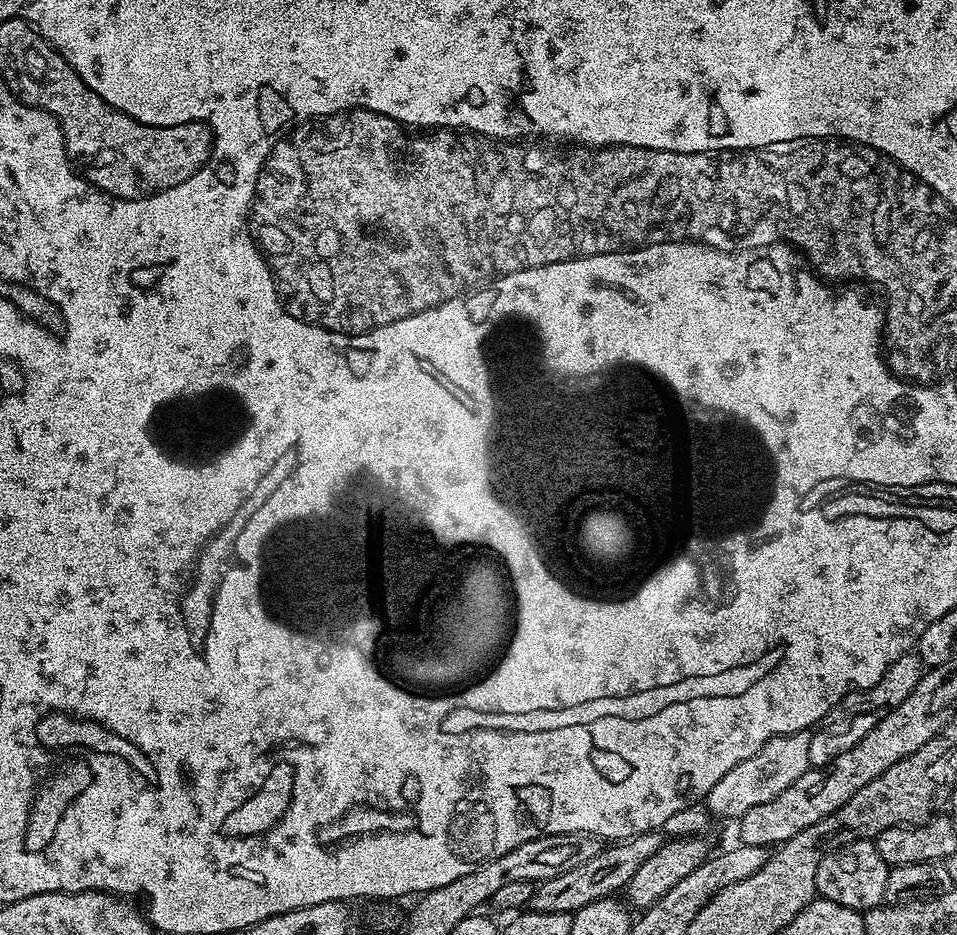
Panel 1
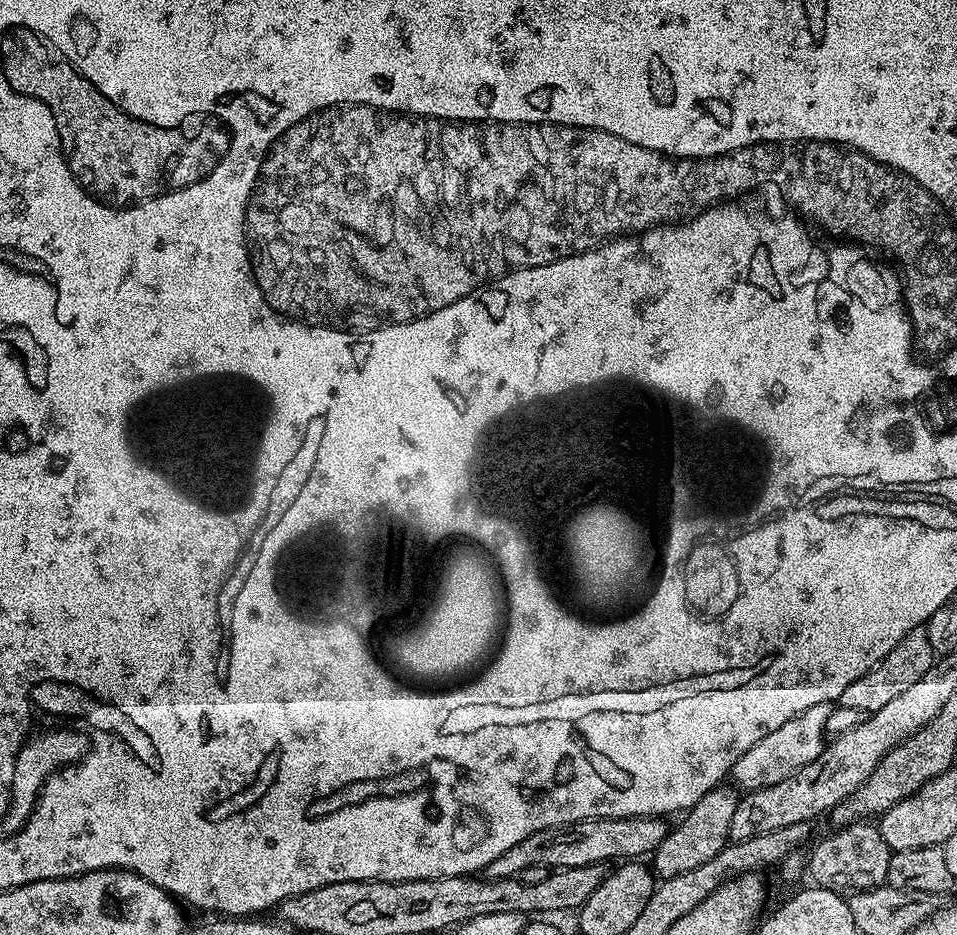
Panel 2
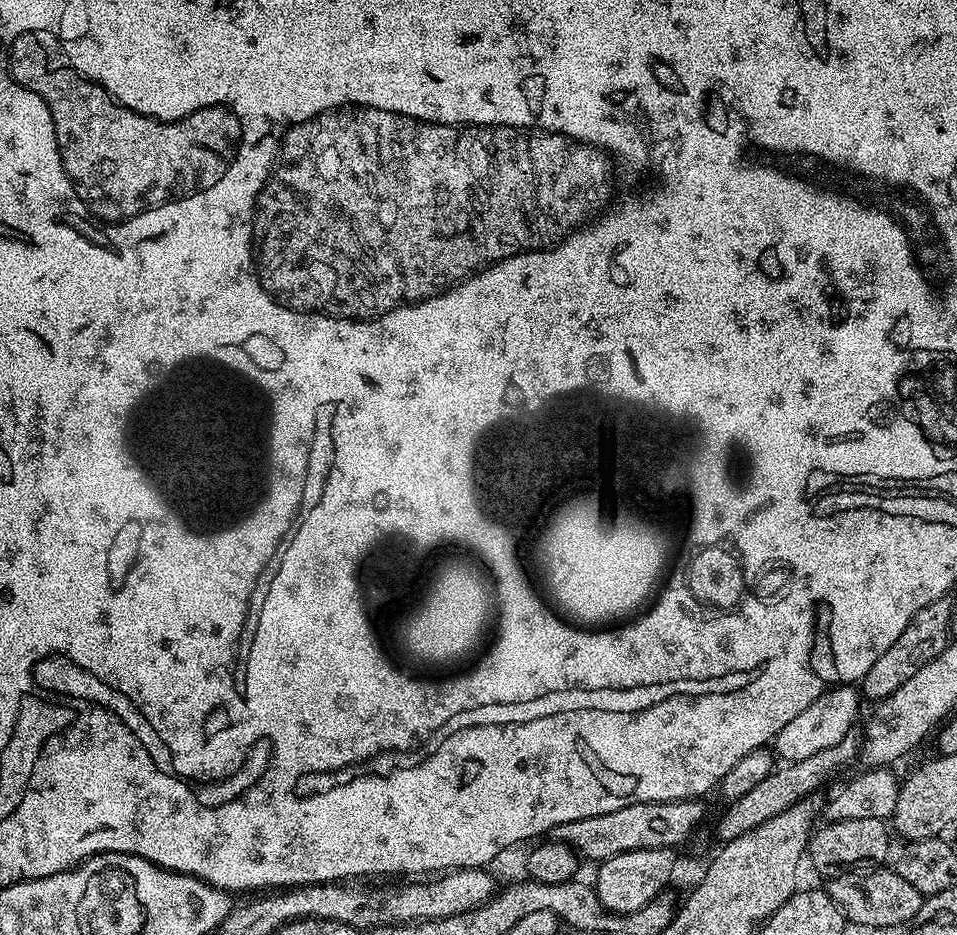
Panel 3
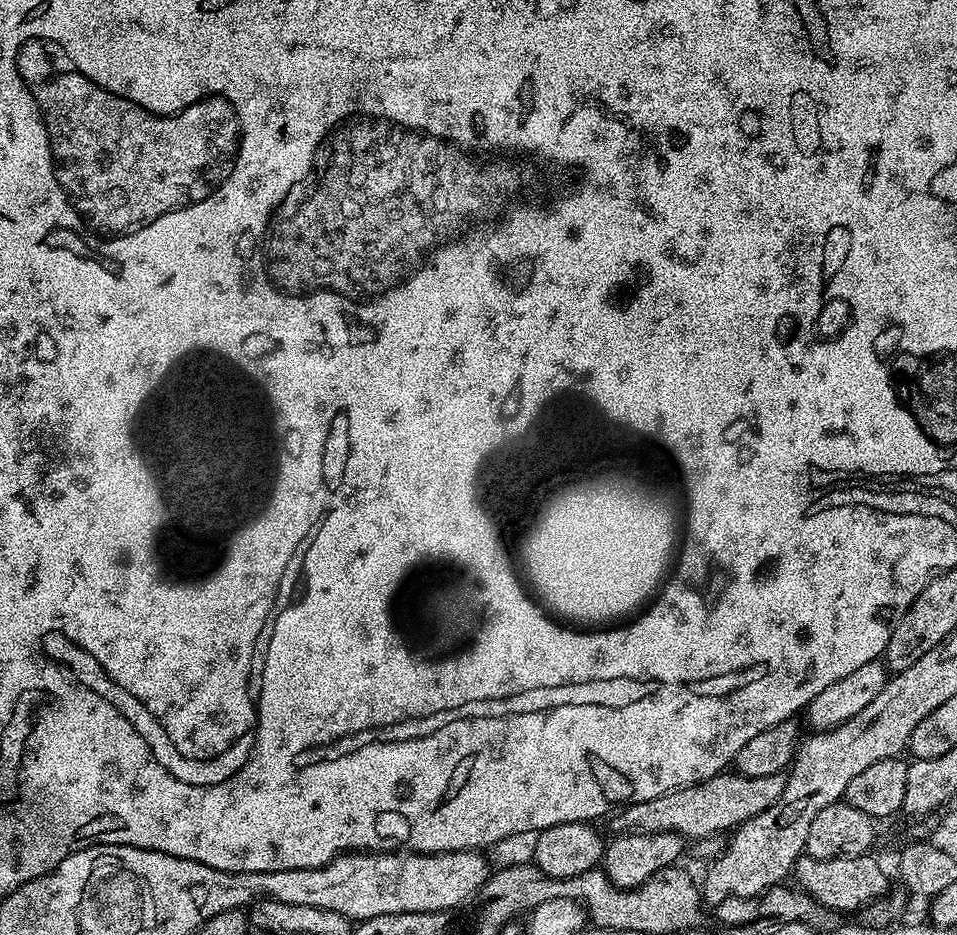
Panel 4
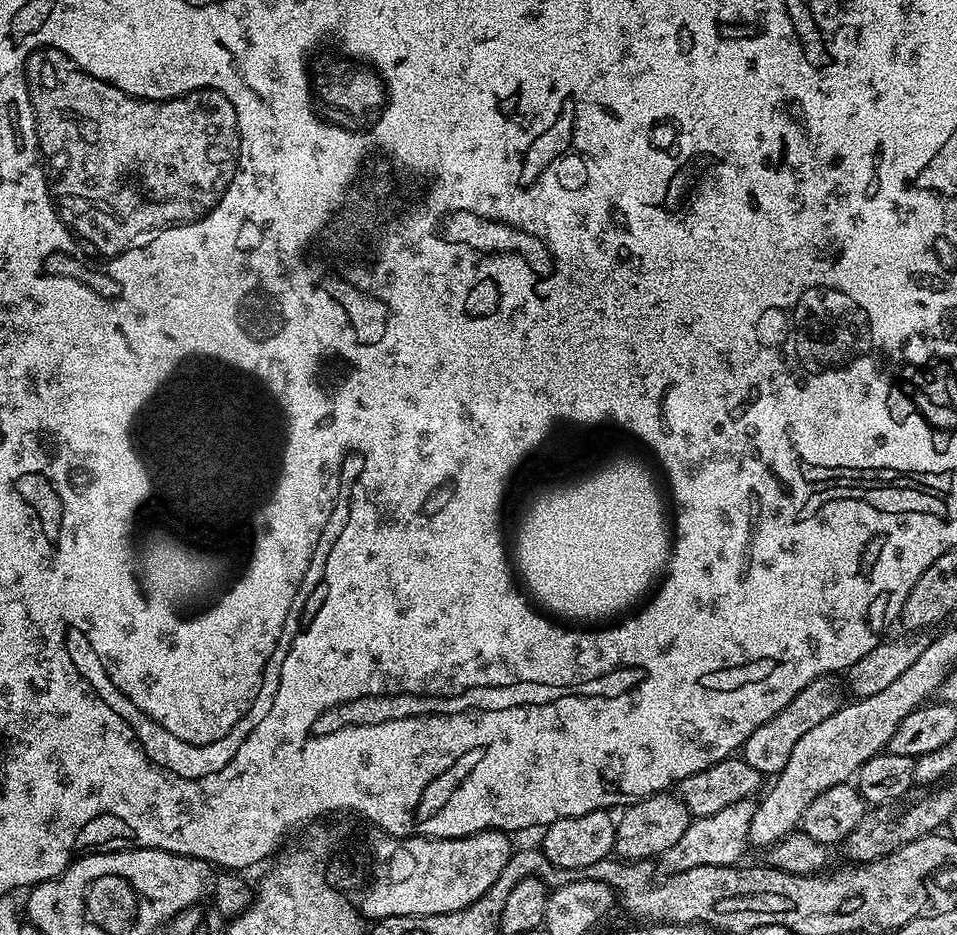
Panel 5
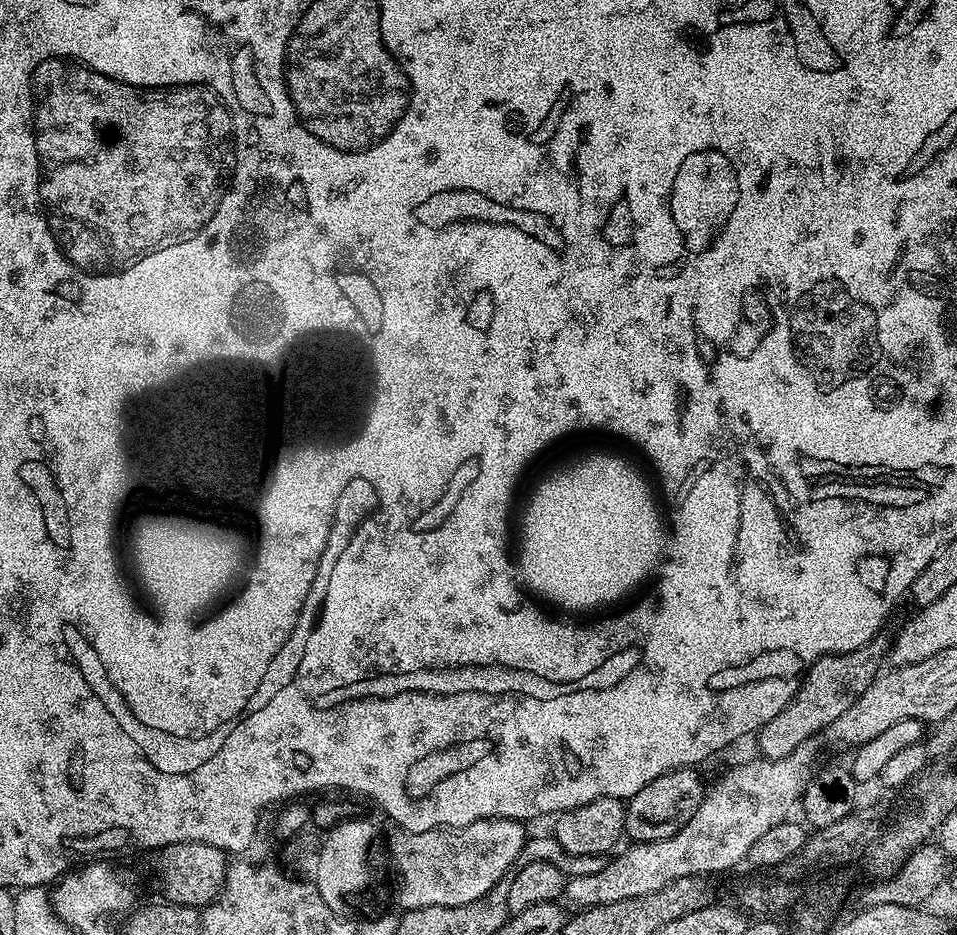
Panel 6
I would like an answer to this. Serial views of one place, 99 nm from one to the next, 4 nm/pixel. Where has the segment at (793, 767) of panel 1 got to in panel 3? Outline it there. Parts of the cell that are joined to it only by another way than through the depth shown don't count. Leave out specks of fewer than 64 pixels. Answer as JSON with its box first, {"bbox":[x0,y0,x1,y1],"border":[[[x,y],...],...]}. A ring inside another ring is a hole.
{"bbox":[774,684,862,762],"border":[[[838,684],[829,688],[814,698],[814,702],[810,702],[802,714],[797,714],[787,726],[782,726],[774,741],[775,755],[781,761],[791,762],[810,758],[810,754],[818,754],[818,750],[830,750],[830,746],[838,746],[838,742],[842,742],[842,738],[853,731],[852,723],[860,712],[860,700],[862,701],[862,692],[859,687]]]}

